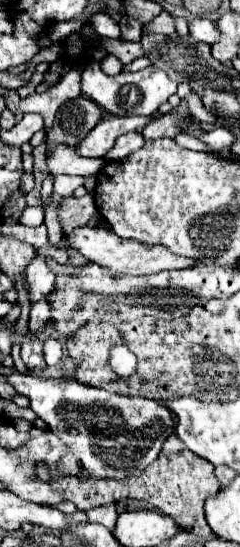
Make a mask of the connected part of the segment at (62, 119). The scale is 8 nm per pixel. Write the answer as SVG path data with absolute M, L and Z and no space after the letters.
M85 95L65 101L55 115L53 129L47 133L47 153L51 153L55 145L77 147L99 121L101 109Z

